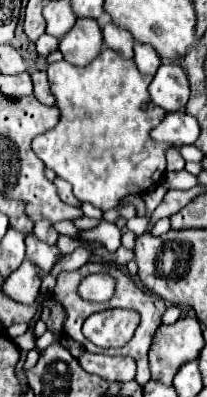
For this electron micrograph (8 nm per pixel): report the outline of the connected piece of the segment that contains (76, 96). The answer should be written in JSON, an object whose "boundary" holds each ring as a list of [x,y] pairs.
{"boundary":[[[107,47],[87,67],[75,67],[67,61],[59,61],[49,65],[47,75],[61,117],[55,129],[45,131],[37,139],[33,139],[33,151],[39,155],[39,159],[43,159],[49,169],[57,173],[57,177],[73,185],[73,195],[79,201],[91,203],[93,207],[107,211],[113,209],[123,197],[133,193],[141,195],[163,179],[167,143],[155,143],[149,137],[149,131],[165,117],[165,111],[155,107],[147,93],[153,75],[139,73],[133,59],[123,59]]]}

